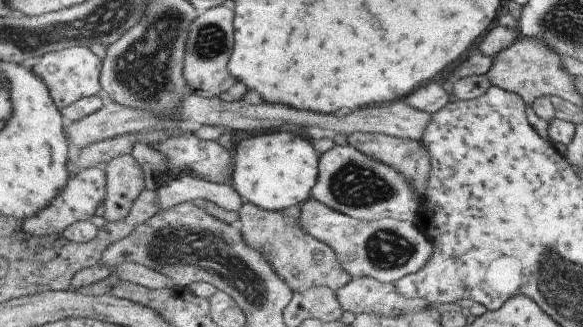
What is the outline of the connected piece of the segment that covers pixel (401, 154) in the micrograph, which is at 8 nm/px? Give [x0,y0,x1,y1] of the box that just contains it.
[348,132,433,203]

